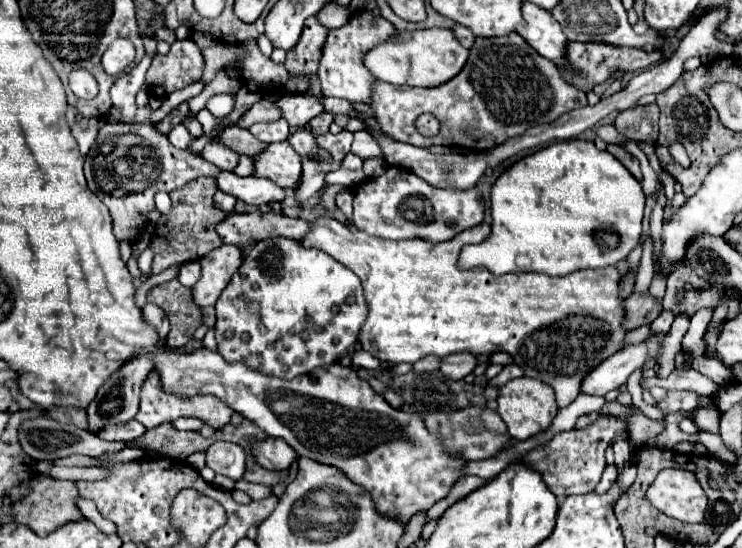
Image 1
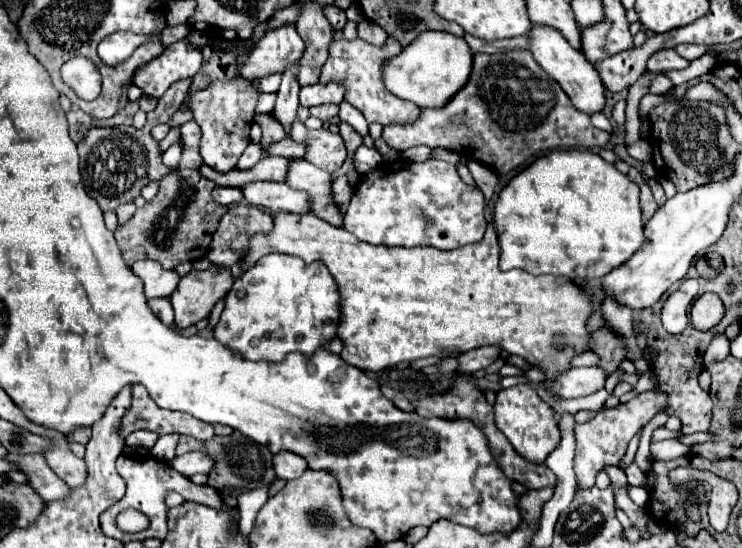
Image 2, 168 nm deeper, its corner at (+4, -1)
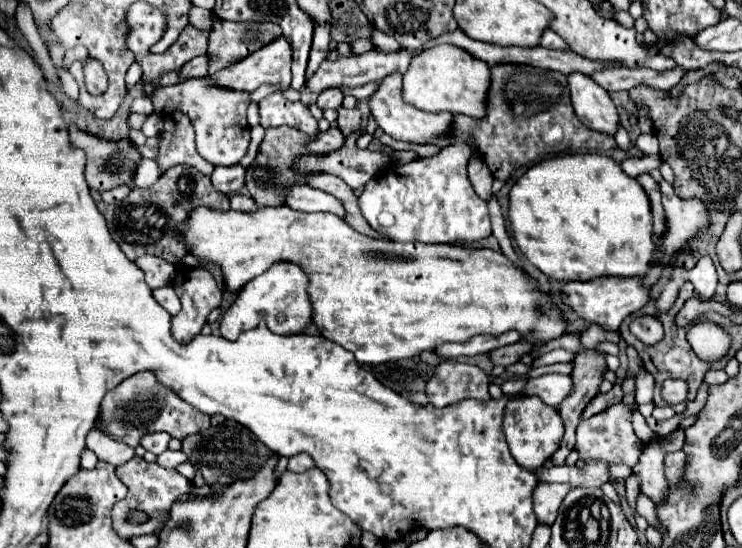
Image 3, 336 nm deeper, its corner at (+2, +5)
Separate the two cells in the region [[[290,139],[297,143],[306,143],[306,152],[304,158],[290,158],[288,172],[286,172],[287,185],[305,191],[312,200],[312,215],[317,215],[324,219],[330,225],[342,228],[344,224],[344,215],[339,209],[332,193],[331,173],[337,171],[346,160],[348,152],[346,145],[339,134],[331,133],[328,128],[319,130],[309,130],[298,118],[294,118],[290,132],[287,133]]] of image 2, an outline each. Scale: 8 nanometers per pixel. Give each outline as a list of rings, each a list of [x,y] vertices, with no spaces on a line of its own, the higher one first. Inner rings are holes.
[[[294,118],[287,134],[297,143],[306,143],[304,159],[328,173],[337,171],[348,156],[341,135],[331,133],[328,128],[309,130],[300,119]]]
[[[290,158],[287,185],[305,191],[312,200],[312,215],[317,215],[330,225],[342,228],[344,215],[332,193],[331,173],[318,169],[304,158]]]

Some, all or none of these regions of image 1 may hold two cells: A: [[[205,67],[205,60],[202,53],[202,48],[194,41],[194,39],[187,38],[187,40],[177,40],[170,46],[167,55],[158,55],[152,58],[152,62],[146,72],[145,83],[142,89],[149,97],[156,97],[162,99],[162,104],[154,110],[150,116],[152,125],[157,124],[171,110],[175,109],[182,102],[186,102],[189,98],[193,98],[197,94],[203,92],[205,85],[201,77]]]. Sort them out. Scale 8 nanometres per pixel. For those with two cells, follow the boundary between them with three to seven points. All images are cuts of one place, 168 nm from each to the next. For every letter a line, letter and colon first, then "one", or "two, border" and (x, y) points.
A: two, border (200, 80), (198, 79), (180, 89), (172, 91), (162, 99)

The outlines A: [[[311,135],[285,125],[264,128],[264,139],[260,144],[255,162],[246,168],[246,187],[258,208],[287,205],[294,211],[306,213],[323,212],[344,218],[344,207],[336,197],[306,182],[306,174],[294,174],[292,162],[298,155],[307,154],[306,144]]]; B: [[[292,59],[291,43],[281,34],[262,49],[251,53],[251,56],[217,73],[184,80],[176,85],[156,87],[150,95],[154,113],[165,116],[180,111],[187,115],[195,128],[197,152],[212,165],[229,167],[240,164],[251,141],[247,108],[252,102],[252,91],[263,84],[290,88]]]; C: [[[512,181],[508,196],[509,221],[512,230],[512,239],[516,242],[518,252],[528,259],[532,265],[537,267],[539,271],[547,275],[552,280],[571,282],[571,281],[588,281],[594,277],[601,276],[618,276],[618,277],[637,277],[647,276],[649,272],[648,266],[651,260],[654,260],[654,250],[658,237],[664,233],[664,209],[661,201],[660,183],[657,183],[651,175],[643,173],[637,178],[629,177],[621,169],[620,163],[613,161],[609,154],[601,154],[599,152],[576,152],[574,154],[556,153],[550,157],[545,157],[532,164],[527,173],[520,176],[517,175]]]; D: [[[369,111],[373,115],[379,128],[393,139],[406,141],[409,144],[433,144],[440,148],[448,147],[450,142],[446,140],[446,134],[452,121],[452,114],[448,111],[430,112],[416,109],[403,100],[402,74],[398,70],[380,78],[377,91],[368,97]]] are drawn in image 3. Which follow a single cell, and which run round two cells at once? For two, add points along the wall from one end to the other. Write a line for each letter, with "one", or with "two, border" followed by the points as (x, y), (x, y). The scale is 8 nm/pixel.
A: two, border (306, 183), (293, 184), (283, 196), (284, 203)
B: two, border (207, 76), (213, 83), (251, 92)
C: two, border (637, 178), (636, 180), (649, 202), (653, 238), (656, 241)
D: one

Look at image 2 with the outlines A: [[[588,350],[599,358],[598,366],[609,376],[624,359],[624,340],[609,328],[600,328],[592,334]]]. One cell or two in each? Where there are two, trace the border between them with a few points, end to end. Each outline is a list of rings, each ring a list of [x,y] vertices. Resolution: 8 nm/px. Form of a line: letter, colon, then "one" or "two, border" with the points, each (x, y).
A: one

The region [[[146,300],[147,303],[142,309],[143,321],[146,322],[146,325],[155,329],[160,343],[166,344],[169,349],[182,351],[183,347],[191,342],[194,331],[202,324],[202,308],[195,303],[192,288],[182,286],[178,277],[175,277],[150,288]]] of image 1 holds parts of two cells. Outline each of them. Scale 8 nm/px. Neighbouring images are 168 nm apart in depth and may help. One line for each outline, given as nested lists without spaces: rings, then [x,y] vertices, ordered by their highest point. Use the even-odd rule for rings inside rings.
[[[175,277],[150,288],[146,300],[164,309],[168,316],[170,332],[165,343],[167,347],[182,351],[202,324],[202,308],[195,303],[192,288],[182,286],[178,277]]]
[[[145,303],[145,307],[142,309],[142,317],[146,325],[155,329],[160,343],[165,344],[170,332],[170,322],[164,309],[156,306],[156,304]]]

